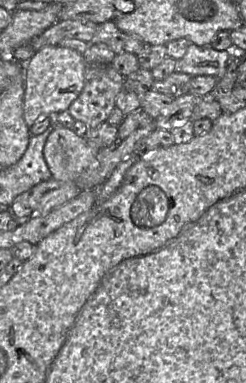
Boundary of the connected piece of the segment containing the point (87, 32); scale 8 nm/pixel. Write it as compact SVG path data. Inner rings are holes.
M87 20L56 21L41 35L31 41L34 50L49 45L58 45L64 38L75 38L91 43L98 29L98 24Z

